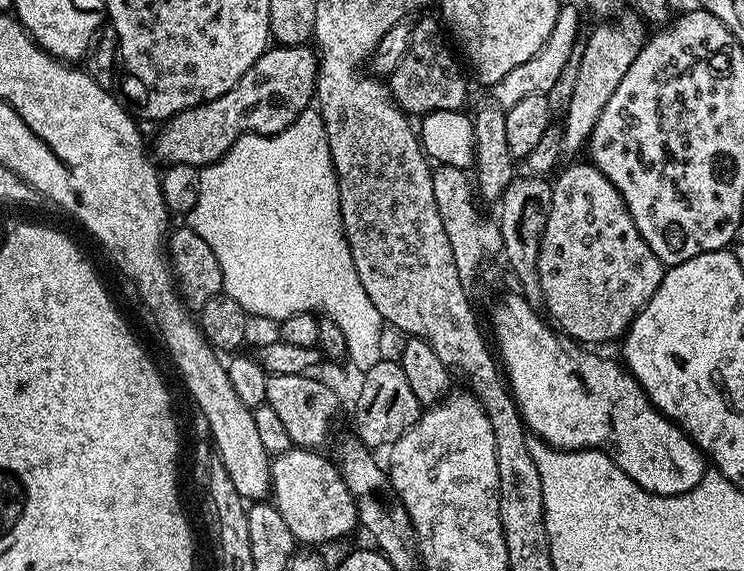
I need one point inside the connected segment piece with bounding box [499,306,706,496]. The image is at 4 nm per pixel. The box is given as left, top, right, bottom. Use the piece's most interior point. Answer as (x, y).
(575, 400)

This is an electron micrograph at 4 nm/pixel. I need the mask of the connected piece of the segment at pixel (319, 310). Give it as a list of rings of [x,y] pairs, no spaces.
[[[315,107],[305,108],[304,113],[286,130],[275,132],[273,136],[257,136],[255,134],[245,134],[224,153],[220,159],[213,164],[199,169],[200,185],[198,186],[198,202],[194,202],[191,211],[187,213],[186,224],[193,232],[214,250],[214,258],[218,258],[218,266],[222,270],[224,279],[223,291],[238,306],[242,306],[249,317],[265,316],[266,319],[279,322],[290,318],[299,312],[311,312],[313,314],[324,314],[328,304],[354,304],[364,306],[368,303],[368,295],[358,278],[358,270],[354,270],[352,255],[348,249],[348,240],[344,237],[344,220],[340,216],[340,186],[336,179],[336,170],[332,167],[332,155],[328,145],[328,135],[324,129],[324,119],[320,117],[319,111]]]

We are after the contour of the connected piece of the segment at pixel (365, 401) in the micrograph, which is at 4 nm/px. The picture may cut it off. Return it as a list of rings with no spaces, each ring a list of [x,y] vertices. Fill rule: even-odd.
[[[395,359],[379,360],[376,366],[363,373],[362,380],[356,396],[356,432],[362,443],[387,449],[416,425],[422,415],[422,405],[414,398],[414,390],[410,390],[404,371]]]

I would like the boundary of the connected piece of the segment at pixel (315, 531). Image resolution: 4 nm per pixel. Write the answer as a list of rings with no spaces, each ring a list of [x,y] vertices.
[[[291,448],[283,455],[275,457],[268,468],[268,482],[274,488],[273,507],[282,516],[288,530],[294,534],[297,543],[306,546],[320,546],[322,542],[330,542],[346,535],[358,524],[355,497],[341,480],[341,473],[333,468],[330,461],[318,455],[313,449]]]

